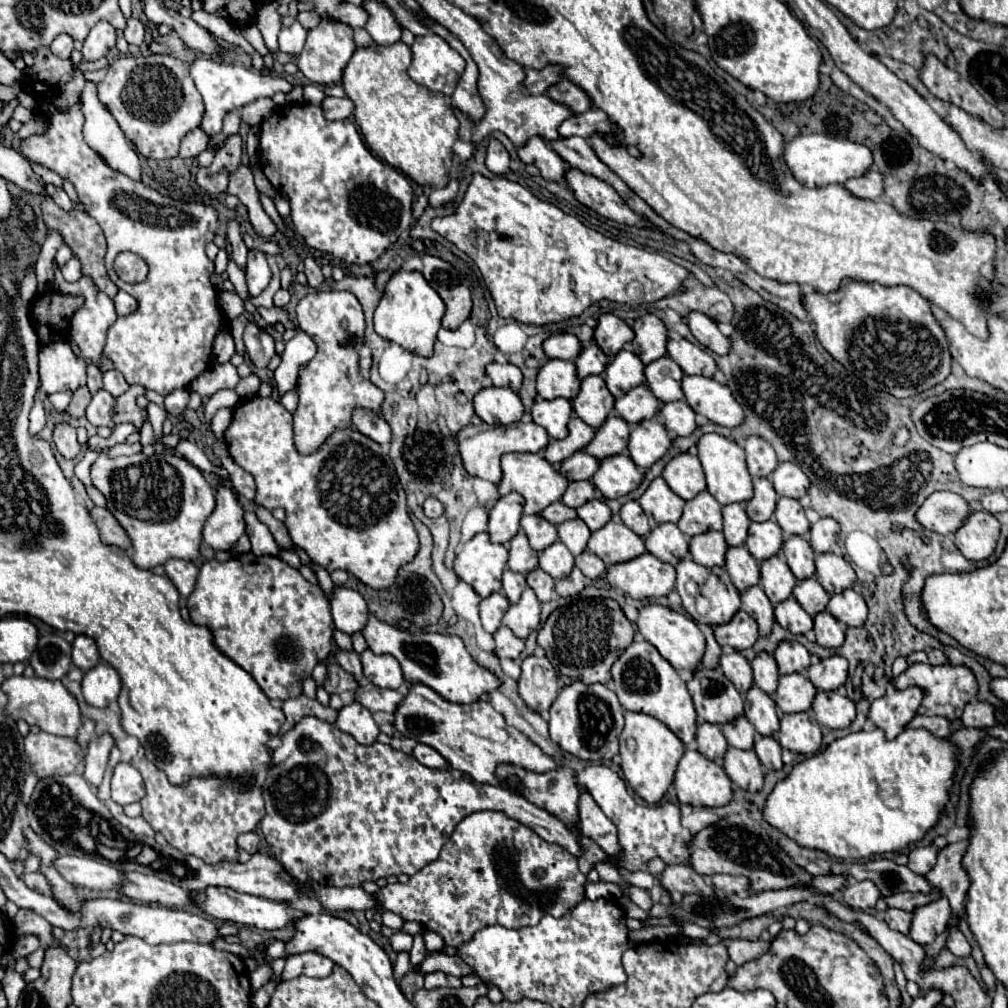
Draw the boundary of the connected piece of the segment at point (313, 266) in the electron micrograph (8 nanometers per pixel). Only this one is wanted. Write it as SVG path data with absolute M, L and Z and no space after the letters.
M305 257L305 275L307 275L307 287L317 289L323 283L323 273L321 267L313 261L313 257Z

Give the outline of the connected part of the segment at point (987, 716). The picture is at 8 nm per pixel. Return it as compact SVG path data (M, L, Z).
M973 699L971 703L967 703L967 707L965 707L963 715L961 715L961 721L963 721L965 727L975 727L975 729L991 727L991 725L997 725L993 711L995 711L993 705Z

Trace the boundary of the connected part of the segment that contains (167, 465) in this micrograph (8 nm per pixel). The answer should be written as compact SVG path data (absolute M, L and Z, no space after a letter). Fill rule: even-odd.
M99 453L91 465L91 479L105 495L107 509L127 531L131 539L131 559L137 567L153 569L171 557L187 561L197 557L203 523L215 509L215 491L203 473L187 459L173 453L151 457L135 453L109 459L105 453Z

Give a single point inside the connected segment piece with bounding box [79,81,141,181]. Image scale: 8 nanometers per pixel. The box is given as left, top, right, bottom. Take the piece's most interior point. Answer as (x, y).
(101, 132)

